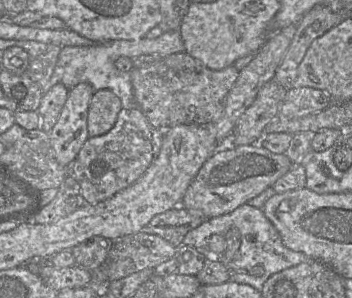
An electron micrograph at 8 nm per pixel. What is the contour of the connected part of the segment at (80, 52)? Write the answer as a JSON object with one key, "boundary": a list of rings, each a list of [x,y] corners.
{"boundary":[[[178,30],[164,32],[158,38],[139,40],[114,40],[98,43],[94,46],[65,46],[62,47],[49,80],[49,86],[62,83],[69,90],[77,84],[86,82],[92,85],[93,89],[110,89],[117,95],[124,108],[136,107],[130,72],[123,72],[115,67],[115,61],[120,57],[135,59],[141,55],[166,57],[175,53],[185,51],[184,43]]]}

